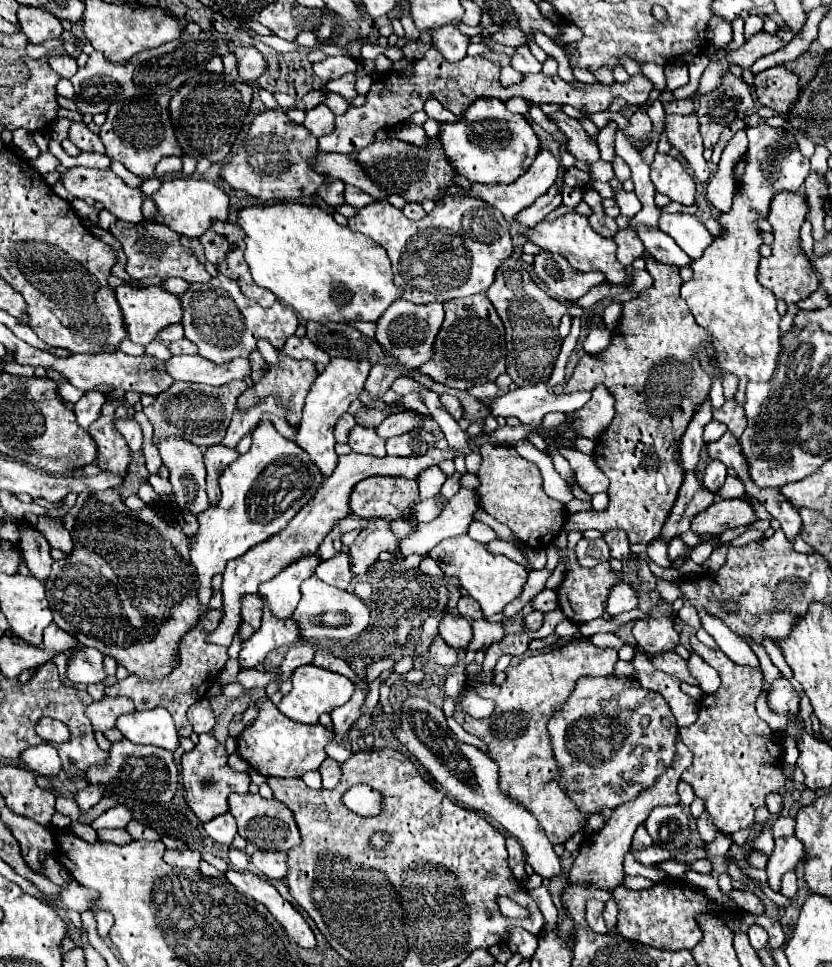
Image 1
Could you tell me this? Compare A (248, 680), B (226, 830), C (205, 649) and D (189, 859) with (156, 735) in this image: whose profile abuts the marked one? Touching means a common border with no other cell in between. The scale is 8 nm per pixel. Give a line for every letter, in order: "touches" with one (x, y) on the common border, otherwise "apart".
A: apart
B: apart
C: touches (167, 711)
D: apart

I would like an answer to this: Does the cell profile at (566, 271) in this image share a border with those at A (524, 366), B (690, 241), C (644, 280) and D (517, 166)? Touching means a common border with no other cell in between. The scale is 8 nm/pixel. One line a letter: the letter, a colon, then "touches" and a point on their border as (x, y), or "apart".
A: touches (552, 295)
B: apart
C: apart
D: apart

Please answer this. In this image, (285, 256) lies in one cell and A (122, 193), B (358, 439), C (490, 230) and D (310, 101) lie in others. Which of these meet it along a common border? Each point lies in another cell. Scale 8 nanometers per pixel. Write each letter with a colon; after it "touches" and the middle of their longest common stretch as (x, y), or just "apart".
A: apart
B: apart
C: touches (387, 255)
D: apart

